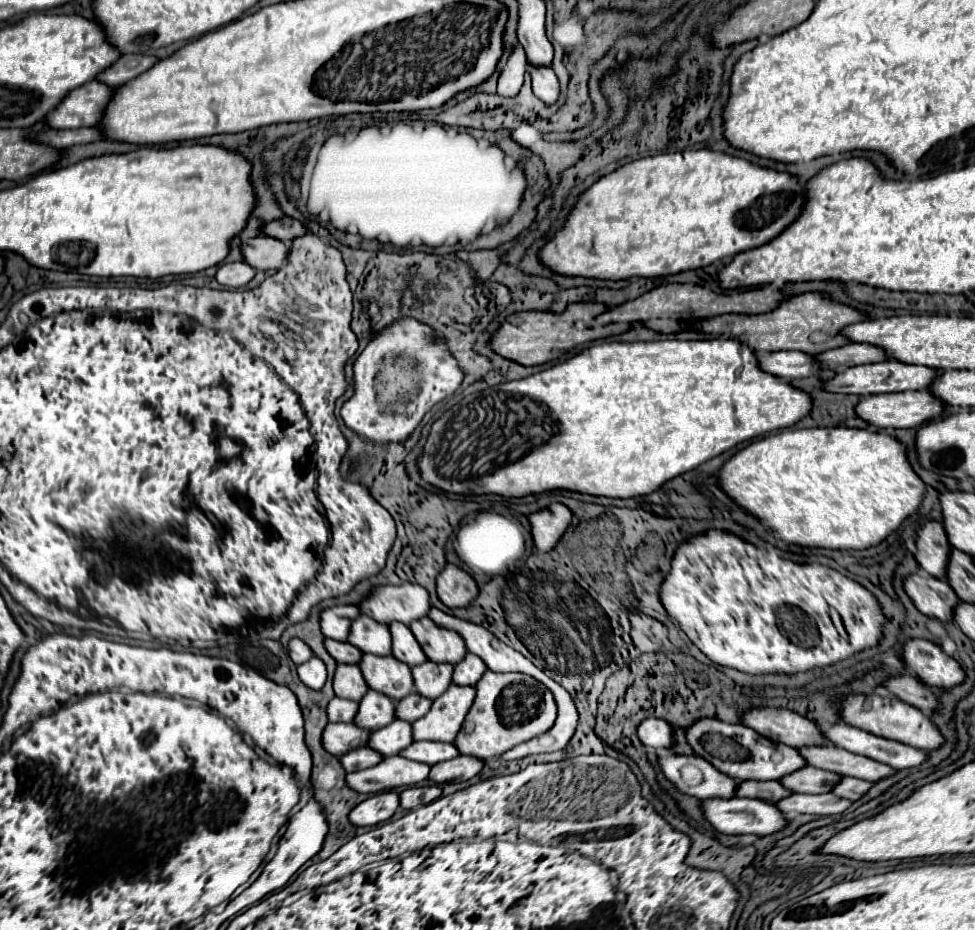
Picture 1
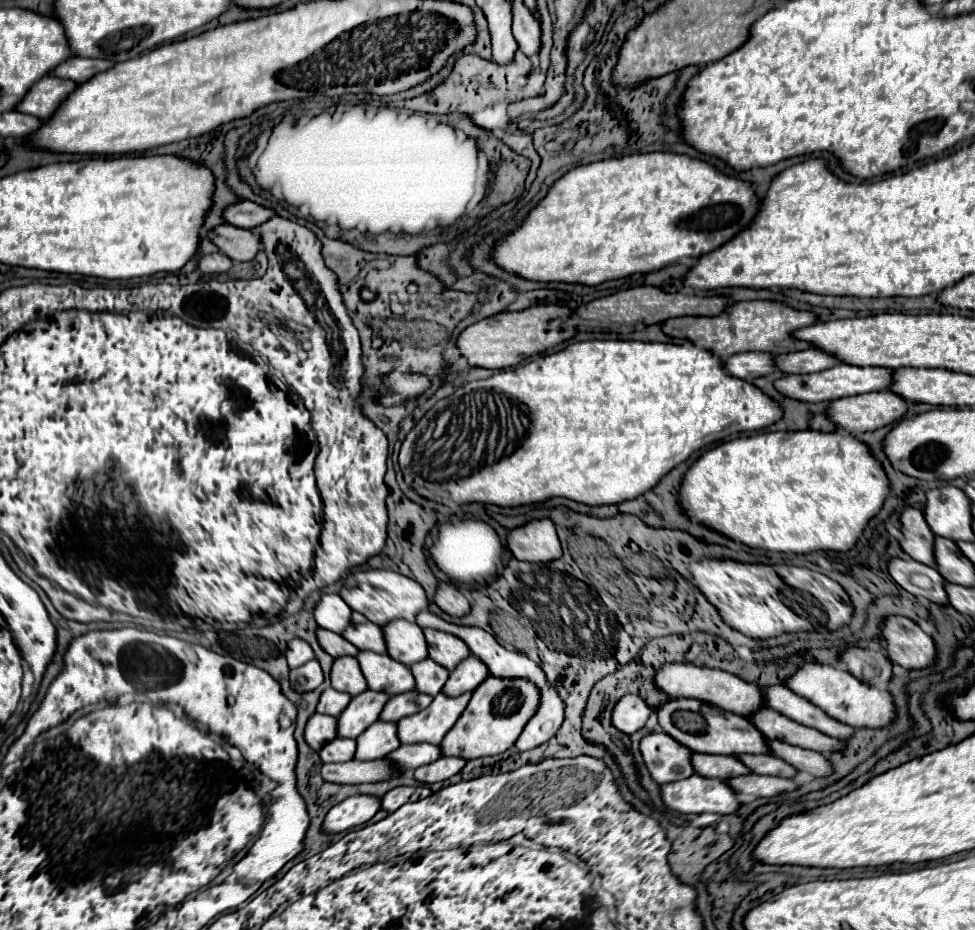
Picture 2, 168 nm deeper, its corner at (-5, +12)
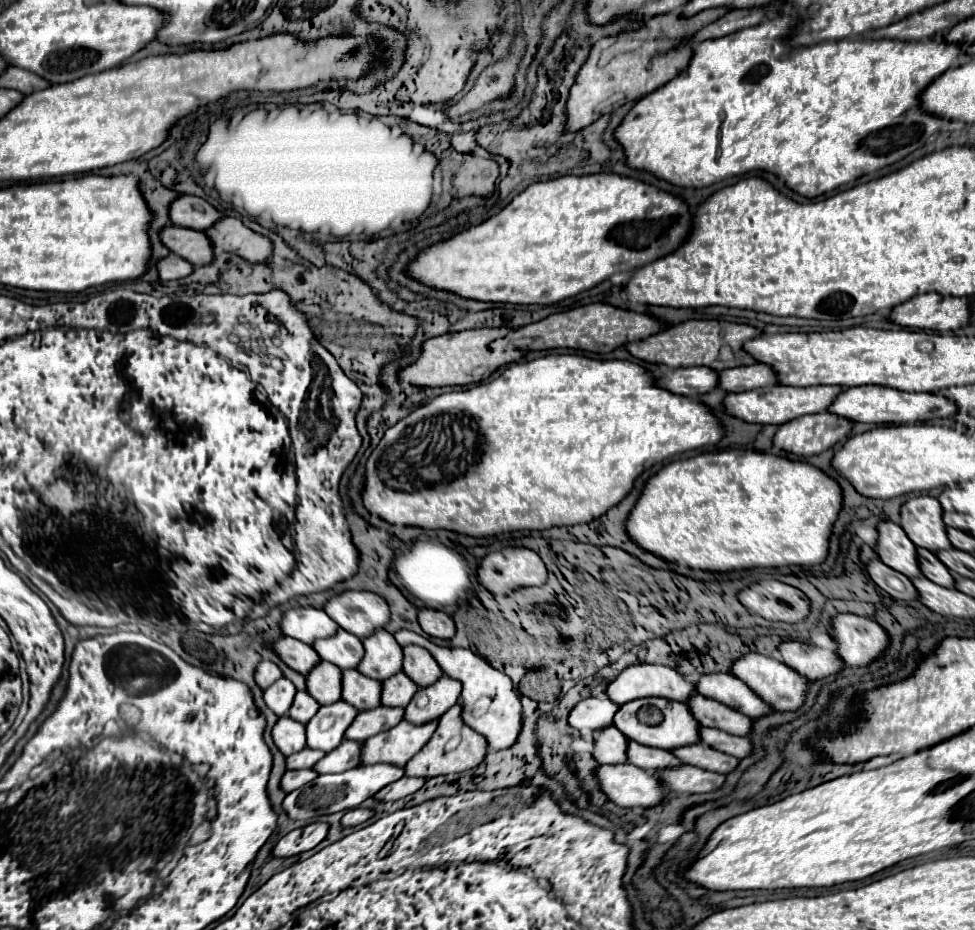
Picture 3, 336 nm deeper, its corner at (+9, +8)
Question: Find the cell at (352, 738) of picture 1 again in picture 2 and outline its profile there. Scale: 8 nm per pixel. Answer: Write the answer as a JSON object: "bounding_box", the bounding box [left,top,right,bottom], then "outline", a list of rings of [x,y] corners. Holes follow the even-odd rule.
{"bounding_box":[304,714,338,750],"outline":[[[314,714],[306,724],[304,738],[310,748],[320,750],[320,746],[326,746],[328,742],[332,742],[332,738],[338,738],[336,718],[328,718],[326,714]]]}

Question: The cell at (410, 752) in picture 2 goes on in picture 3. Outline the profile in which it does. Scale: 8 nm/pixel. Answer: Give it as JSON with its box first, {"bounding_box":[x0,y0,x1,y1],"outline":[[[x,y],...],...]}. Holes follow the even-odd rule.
{"bounding_box":[282,764,404,820],"outline":[[[374,764],[374,766],[358,766],[354,770],[346,770],[342,774],[324,774],[314,778],[314,782],[308,782],[306,786],[288,792],[282,800],[282,808],[292,820],[310,820],[334,812],[342,812],[348,808],[360,806],[366,798],[372,798],[378,790],[392,784],[394,780],[400,780],[404,776],[404,768],[392,766],[392,764]]]}

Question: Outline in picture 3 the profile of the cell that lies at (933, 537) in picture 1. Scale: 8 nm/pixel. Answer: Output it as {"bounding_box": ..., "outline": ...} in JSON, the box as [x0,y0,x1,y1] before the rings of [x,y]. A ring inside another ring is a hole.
{"bounding_box":[876,520,922,578],"outline":[[[890,520],[880,522],[878,534],[880,534],[880,540],[878,540],[876,552],[886,566],[890,566],[892,570],[908,578],[916,578],[918,574],[922,574],[916,560],[916,546],[898,524]]]}

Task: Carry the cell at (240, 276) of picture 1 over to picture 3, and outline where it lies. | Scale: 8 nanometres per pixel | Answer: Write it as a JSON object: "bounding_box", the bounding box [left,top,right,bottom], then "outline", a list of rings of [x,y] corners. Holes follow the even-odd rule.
{"bounding_box":[156,254,194,280],"outline":[[[174,254],[160,258],[156,262],[156,268],[158,268],[160,280],[178,280],[178,278],[192,274],[192,270],[194,270],[194,266],[190,262],[186,262],[184,258],[176,258]]]}

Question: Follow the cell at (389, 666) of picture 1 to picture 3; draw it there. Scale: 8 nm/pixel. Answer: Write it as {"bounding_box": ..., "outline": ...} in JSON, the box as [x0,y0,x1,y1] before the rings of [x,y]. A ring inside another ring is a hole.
{"bounding_box":[342,670,382,710],"outline":[[[344,670],[342,672],[342,700],[350,702],[356,710],[372,710],[380,704],[382,684],[372,680],[358,670]]]}

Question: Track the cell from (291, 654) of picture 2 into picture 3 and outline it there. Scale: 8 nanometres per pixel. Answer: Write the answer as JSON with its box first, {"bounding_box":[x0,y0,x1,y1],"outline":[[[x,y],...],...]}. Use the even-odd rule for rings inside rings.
{"bounding_box":[254,660,282,690],"outline":[[[270,660],[260,662],[260,664],[256,666],[256,672],[254,672],[254,680],[256,680],[256,684],[258,684],[262,690],[266,690],[266,688],[268,688],[272,682],[276,682],[280,676],[282,676],[280,668],[278,668],[274,662],[270,662]]]}

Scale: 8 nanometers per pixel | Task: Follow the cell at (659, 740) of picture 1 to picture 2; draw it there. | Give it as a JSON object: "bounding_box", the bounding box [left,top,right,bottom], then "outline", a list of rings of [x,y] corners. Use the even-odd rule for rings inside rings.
{"bounding_box":[612,694,650,734],"outline":[[[634,694],[620,698],[620,702],[612,710],[614,726],[626,734],[634,734],[642,730],[648,722],[648,716],[650,716],[650,706]]]}

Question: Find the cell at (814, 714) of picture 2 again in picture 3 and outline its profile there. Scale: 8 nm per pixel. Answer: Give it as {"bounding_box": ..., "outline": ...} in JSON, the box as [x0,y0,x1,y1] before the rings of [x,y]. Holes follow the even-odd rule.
{"bounding_box":[694,672,772,718],"outline":[[[720,672],[702,674],[694,684],[694,688],[698,694],[718,700],[750,718],[768,714],[772,710],[764,700],[760,700],[752,690],[748,690],[748,686],[744,686],[732,674],[720,674]]]}

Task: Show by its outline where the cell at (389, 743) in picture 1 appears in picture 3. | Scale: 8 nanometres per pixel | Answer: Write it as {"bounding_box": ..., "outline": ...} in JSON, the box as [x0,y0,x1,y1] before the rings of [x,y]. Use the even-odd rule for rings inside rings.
{"bounding_box":[314,740,362,774],"outline":[[[348,740],[342,742],[342,746],[334,748],[330,754],[326,754],[326,758],[318,760],[318,766],[314,766],[314,772],[336,774],[336,772],[344,772],[358,766],[360,748],[362,748],[360,742],[348,742]]]}

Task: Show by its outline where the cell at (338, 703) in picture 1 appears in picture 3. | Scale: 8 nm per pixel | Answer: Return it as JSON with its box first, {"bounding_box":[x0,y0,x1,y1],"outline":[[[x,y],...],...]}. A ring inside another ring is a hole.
{"bounding_box":[288,692,320,724],"outline":[[[296,692],[294,702],[292,702],[290,710],[288,710],[288,716],[292,720],[296,720],[296,722],[306,724],[318,712],[318,708],[320,708],[320,704],[314,698],[310,698],[308,692]]]}

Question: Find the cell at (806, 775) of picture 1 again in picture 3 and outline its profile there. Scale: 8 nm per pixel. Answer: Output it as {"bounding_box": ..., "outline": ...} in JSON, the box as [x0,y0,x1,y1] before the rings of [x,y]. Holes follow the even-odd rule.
{"bounding_box":[670,742,738,774],"outline":[[[700,742],[694,746],[680,746],[678,750],[670,750],[670,752],[684,764],[698,766],[702,770],[710,770],[718,774],[728,774],[730,770],[736,768],[736,762],[738,762],[738,758],[718,752],[714,748],[710,750],[710,746],[702,746]]]}

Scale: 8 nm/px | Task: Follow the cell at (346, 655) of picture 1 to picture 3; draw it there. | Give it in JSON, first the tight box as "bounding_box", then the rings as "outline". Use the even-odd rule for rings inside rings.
{"bounding_box":[270,636,318,674],"outline":[[[282,636],[278,640],[274,640],[270,644],[270,648],[278,654],[278,658],[292,670],[296,670],[298,674],[308,674],[308,670],[312,670],[318,664],[318,654],[314,652],[312,646],[298,642],[294,638]]]}

